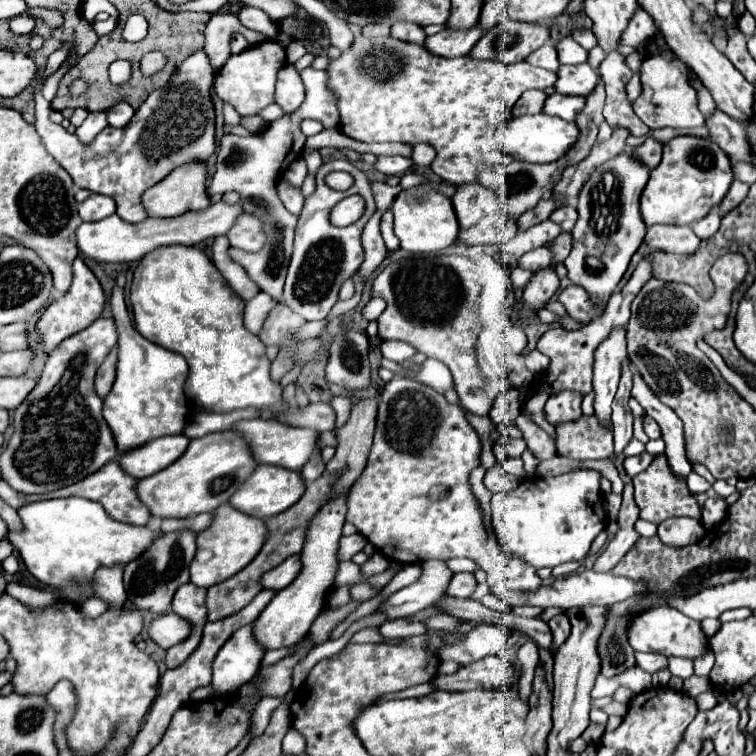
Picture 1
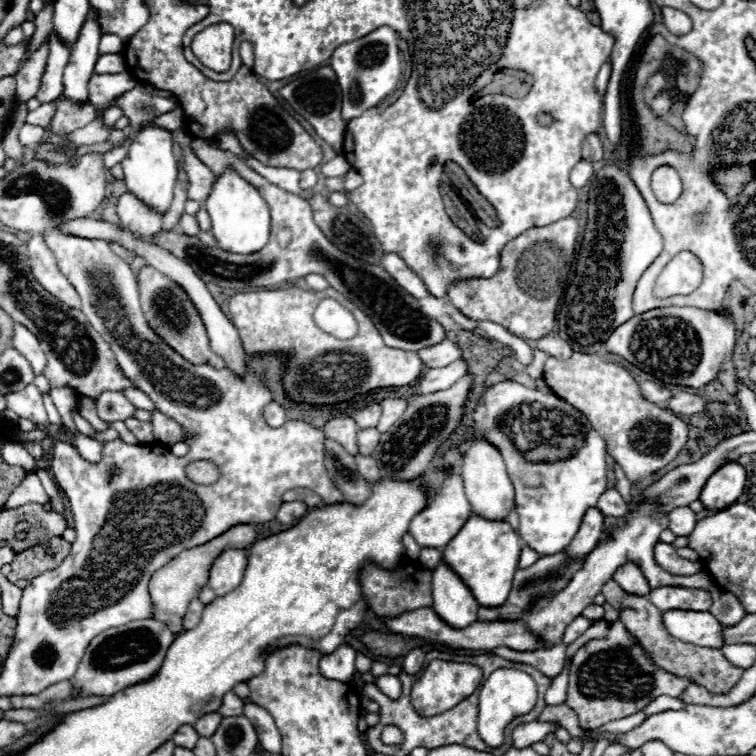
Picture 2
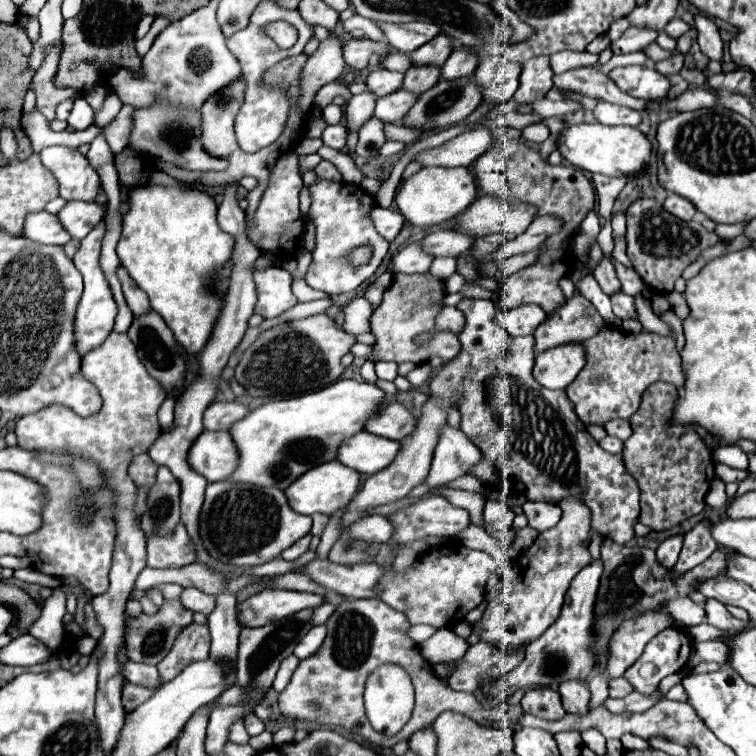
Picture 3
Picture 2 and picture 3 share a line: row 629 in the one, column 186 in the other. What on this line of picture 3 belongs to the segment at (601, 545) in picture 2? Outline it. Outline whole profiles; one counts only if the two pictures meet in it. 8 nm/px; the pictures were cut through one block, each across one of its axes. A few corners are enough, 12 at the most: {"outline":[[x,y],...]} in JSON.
{"outline":[[180,522],[170,538],[146,540],[150,568],[194,564],[190,534]]}

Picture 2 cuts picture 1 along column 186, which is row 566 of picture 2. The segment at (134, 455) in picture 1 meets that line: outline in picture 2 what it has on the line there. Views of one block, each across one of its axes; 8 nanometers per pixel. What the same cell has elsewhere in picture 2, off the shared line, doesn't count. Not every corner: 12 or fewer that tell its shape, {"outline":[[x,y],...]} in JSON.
{"outline":[[440,562],[432,610],[452,628],[478,620],[478,602]]}

